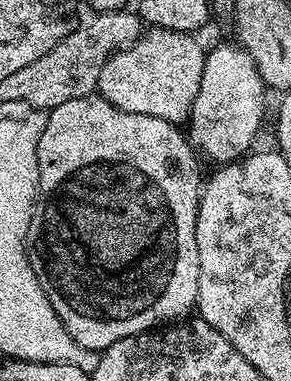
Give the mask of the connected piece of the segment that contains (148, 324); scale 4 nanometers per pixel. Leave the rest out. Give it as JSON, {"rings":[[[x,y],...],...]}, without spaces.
{"rings":[[[99,95],[70,99],[58,107],[47,110],[44,130],[38,139],[38,171],[40,172],[38,229],[40,225],[40,234],[31,238],[28,259],[38,283],[41,284],[42,291],[45,292],[46,299],[53,305],[65,331],[71,335],[74,343],[78,343],[82,348],[103,351],[106,347],[118,343],[118,339],[147,333],[157,323],[164,323],[169,319],[183,318],[187,314],[184,312],[195,306],[198,295],[196,208],[200,206],[202,192],[202,176],[200,177],[199,171],[196,170],[195,156],[197,157],[197,154],[179,124],[166,119],[154,119],[154,115],[127,113],[114,107]]]}

